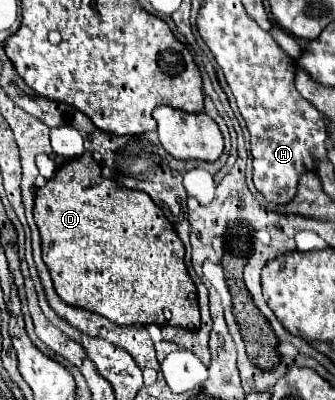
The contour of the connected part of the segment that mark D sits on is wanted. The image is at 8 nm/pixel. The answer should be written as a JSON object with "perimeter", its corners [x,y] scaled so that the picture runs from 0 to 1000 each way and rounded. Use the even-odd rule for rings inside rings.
{"perimeter":[[[260,378],[248,393],[200,403],[170,443],[146,448],[104,493],[104,558],[128,598],[128,653],[146,668],[152,698],[164,678],[170,738],[242,773],[296,783],[349,813],[522,813],[546,823],[594,823],[588,723],[570,703],[546,638],[546,608],[522,568],[487,543],[487,528],[427,478],[379,473],[325,443],[307,443],[296,408]]]}

